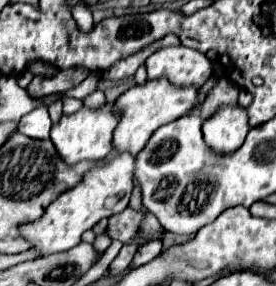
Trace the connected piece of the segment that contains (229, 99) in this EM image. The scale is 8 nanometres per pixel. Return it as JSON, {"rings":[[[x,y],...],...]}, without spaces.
{"rings":[[[221,77],[201,105],[201,119],[211,117],[211,113],[215,113],[221,105],[237,105],[237,95],[239,87],[235,87],[235,83],[231,83],[227,77]]]}

